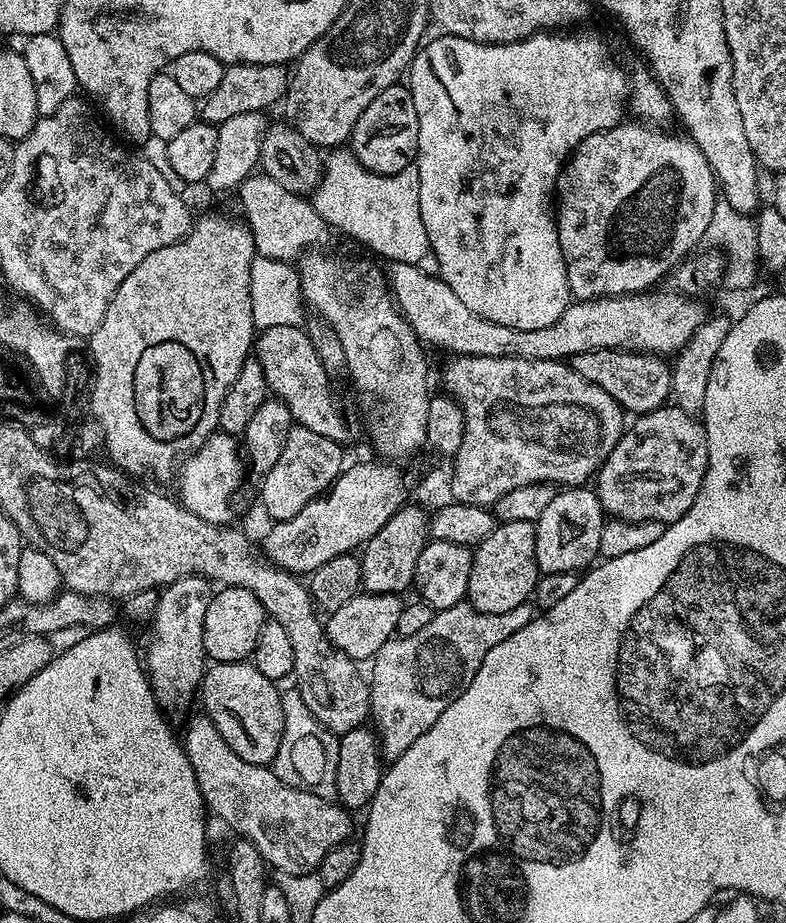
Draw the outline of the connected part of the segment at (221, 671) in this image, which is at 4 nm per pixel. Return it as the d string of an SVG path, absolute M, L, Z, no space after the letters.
M239 660L225 664L213 663L200 681L198 700L204 703L203 715L218 726L218 734L226 738L226 746L242 758L242 762L271 765L278 754L284 733L282 692L277 681L266 678L252 663Z

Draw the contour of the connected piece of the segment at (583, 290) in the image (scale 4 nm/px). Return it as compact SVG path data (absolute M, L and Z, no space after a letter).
M621 122L614 125L613 128L590 134L590 138L581 142L569 156L567 164L560 170L560 177L556 180L554 215L558 242L562 246L562 258L566 264L568 285L576 300L597 300L603 296L630 296L634 292L647 292L653 286L659 285L656 283L664 275L665 279L697 247L696 243L700 244L703 241L710 218L715 215L714 208L718 203L718 183L711 166L703 157L702 150L694 141L684 134L671 136L668 132L660 132L664 130L656 126L649 126L644 122L628 123Z

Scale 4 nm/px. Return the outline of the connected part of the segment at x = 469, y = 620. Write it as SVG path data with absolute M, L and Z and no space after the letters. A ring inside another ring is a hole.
M461 602L450 606L446 610L436 612L418 634L411 634L410 637L397 635L388 640L382 650L378 650L371 661L372 676L370 672L370 687L372 689L372 711L370 713L371 723L380 741L380 754L385 761L391 762L398 759L434 722L446 711L446 706L454 702L470 686L474 674L478 674L478 666L482 658L494 646L506 642L510 634L518 634L522 626L526 626L534 619L534 608L531 603L522 606L514 606L514 610L506 610L506 614L482 614L474 610L474 606L467 602Z

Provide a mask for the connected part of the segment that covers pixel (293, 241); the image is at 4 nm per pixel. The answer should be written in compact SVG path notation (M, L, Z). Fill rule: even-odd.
M253 174L243 181L238 189L240 195L240 208L244 211L242 220L252 232L256 243L257 253L265 260L282 260L292 262L305 250L312 250L315 244L320 244L328 236L328 228L320 217L321 209L313 204L311 199L294 194L278 184L274 179L263 174Z

